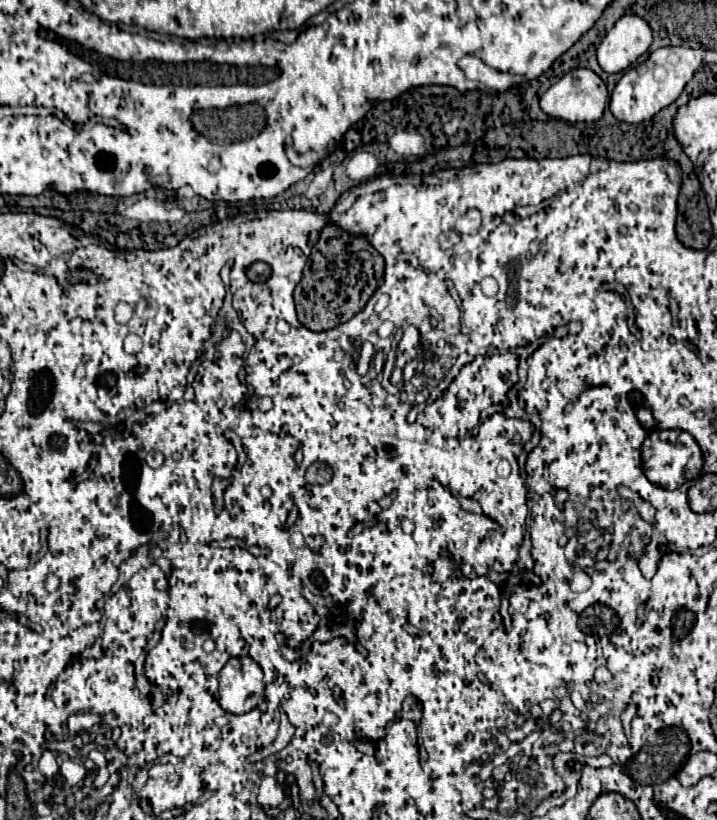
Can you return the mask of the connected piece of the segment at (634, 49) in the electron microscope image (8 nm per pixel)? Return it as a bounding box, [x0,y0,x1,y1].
[597,16,651,72]

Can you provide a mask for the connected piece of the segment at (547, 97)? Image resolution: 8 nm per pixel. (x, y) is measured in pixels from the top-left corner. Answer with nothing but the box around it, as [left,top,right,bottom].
[541,68,607,122]

